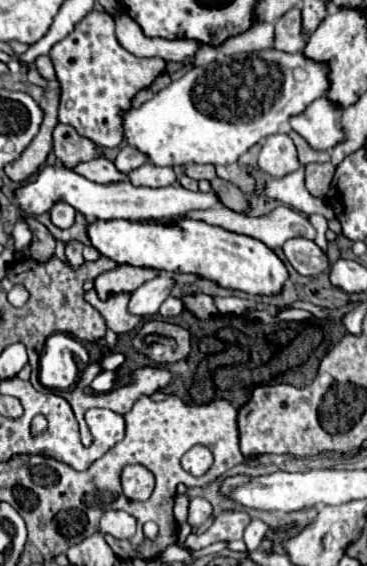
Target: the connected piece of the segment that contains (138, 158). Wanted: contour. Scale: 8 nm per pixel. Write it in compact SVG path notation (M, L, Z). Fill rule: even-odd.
M126 145L126 147L122 147L122 151L118 153L118 157L116 157L116 165L118 165L118 169L122 171L122 173L130 173L130 171L134 171L134 169L138 169L140 165L144 165L148 161L148 157L142 153L142 151L138 151L136 147L132 147L132 145Z

